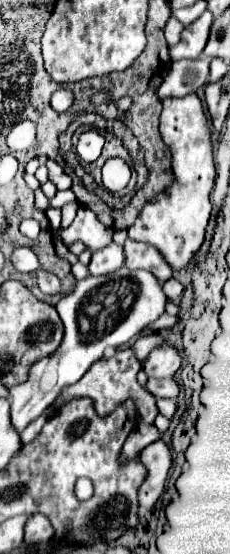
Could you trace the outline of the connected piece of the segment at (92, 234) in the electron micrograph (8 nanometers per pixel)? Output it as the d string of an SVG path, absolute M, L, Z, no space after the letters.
M80 207L72 225L60 229L60 239L64 241L64 245L82 241L86 247L90 247L90 251L98 251L112 241L112 233L114 231L106 229L88 207Z

